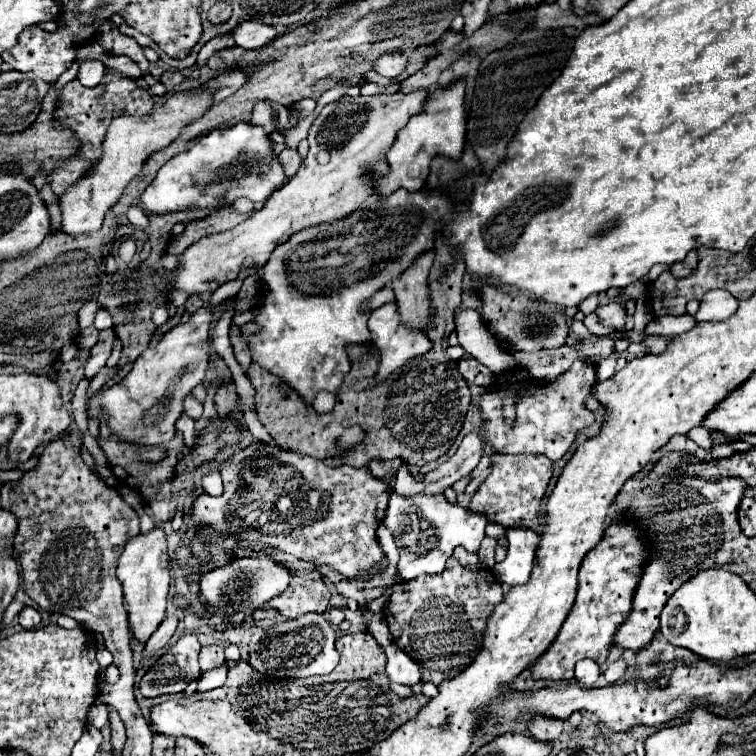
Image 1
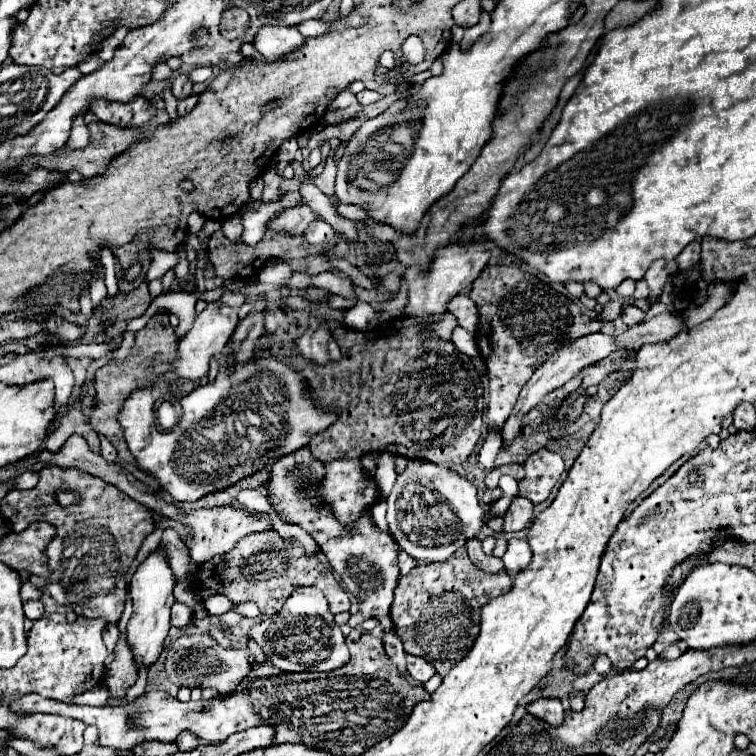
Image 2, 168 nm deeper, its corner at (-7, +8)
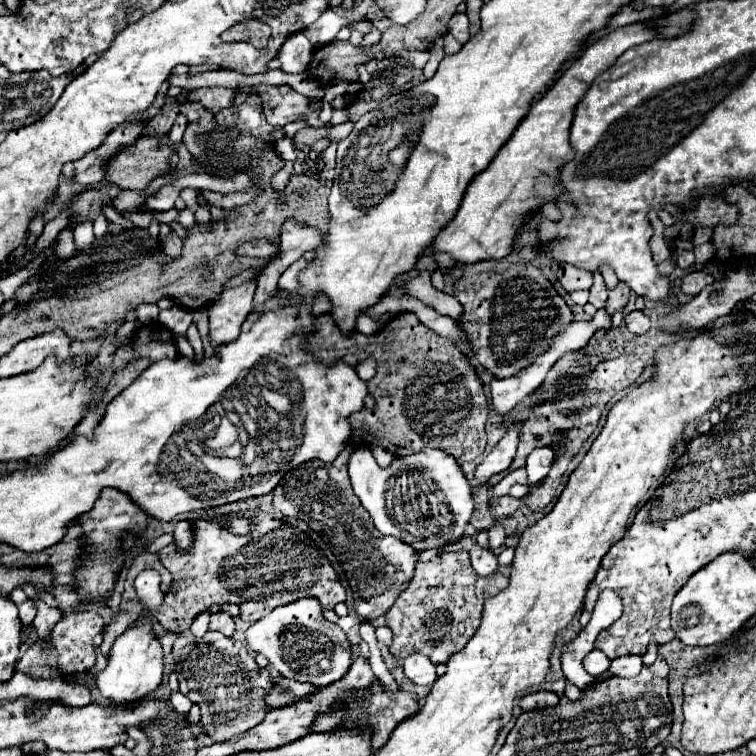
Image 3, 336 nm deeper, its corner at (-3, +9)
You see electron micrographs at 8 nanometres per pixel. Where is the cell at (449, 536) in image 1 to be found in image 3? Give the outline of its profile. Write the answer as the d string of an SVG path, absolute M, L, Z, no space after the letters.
M355 449L349 457L349 477L351 477L351 487L355 495L359 497L361 505L369 511L375 527L383 535L393 535L417 551L429 549L429 547L443 547L447 541L457 539L463 535L469 517L473 513L473 493L471 487L455 461L449 453L443 453L441 449L423 449L413 455L405 457L395 457L389 467L379 467L375 457L371 455L369 449Z

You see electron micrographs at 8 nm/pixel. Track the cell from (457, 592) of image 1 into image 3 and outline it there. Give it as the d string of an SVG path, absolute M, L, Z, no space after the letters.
M467 551L439 553L427 563L417 563L411 585L397 597L395 605L387 613L387 627L393 631L389 653L401 659L413 653L423 653L439 665L439 645L445 659L455 653L455 645L465 645L481 623L485 599L495 597L507 587L507 583L507 577L499 571L487 577L477 575L471 567Z

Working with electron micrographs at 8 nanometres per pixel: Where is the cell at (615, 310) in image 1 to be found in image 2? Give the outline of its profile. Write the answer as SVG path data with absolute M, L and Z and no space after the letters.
M625 306L623 308L623 314L621 314L621 320L627 324L627 326L635 326L635 324L639 324L639 322L643 322L643 310L639 310L637 306Z

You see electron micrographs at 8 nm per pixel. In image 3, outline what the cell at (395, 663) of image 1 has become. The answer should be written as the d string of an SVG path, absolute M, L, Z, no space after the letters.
M411 655L403 663L405 675L415 683L415 685L433 685L437 675L435 675L435 665L423 657L423 655Z

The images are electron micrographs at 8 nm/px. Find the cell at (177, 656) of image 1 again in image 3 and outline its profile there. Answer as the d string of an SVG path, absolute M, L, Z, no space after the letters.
M207 631L203 645L185 647L175 663L175 671L179 675L179 691L201 707L203 733L215 743L253 729L271 711L265 703L267 693L275 685L269 669L261 669L241 641L225 637L223 633Z

